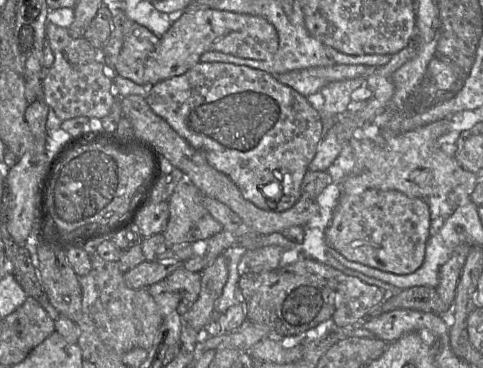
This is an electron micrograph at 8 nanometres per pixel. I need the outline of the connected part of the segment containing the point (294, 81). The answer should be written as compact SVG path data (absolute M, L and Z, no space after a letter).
M337 64L293 70L274 75L274 77L280 83L307 97L311 94L319 93L323 87L332 82L367 77L376 68L364 65Z

